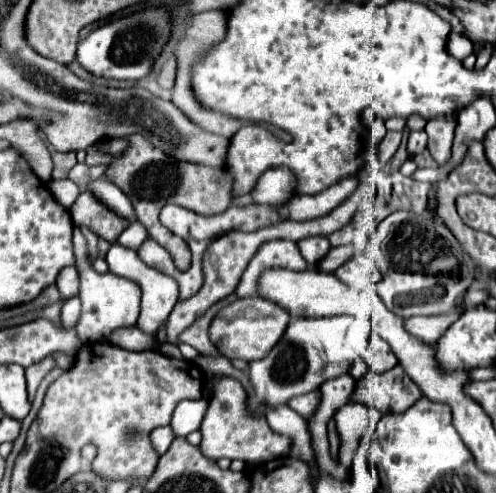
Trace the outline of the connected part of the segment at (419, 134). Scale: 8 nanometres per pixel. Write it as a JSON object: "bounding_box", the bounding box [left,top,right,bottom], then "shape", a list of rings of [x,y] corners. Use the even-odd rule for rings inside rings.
{"bounding_box":[408,130,426,156],"shape":[[[414,130],[410,132],[410,138],[408,138],[408,154],[414,156],[414,154],[420,154],[424,148],[426,148],[426,132],[424,130]]]}

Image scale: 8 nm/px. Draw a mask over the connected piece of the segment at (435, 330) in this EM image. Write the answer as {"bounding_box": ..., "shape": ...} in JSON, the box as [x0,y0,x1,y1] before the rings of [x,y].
{"bounding_box":[404,312,456,344],"shape":[[[454,312],[448,316],[418,316],[418,318],[404,320],[404,330],[414,338],[434,344],[436,338],[442,336],[446,326],[450,326],[454,320],[456,320]]]}

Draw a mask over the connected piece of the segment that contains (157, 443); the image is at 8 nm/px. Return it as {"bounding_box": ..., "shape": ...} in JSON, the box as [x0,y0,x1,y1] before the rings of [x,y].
{"bounding_box":[150,426,174,456],"shape":[[[162,426],[162,428],[156,428],[156,430],[150,434],[150,440],[152,440],[154,450],[162,456],[162,454],[168,450],[168,446],[172,444],[174,434],[172,434],[170,426]]]}

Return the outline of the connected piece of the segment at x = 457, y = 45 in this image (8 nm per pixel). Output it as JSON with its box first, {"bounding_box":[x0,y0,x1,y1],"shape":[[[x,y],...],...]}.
{"bounding_box":[446,34,472,60],"shape":[[[450,34],[450,38],[448,38],[448,42],[446,42],[446,50],[448,50],[448,54],[452,56],[452,58],[458,58],[458,60],[464,60],[466,56],[470,56],[472,54],[472,42],[466,38],[466,36],[462,36],[462,34]]]}

